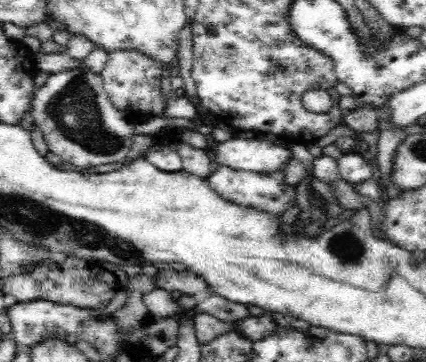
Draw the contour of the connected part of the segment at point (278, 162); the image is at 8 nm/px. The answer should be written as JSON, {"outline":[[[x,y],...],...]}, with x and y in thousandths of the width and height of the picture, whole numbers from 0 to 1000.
{"outline":[[[554,370],[531,390],[509,392],[495,420],[514,459],[580,475],[664,467],[671,445],[685,434],[660,401],[570,370]]]}

